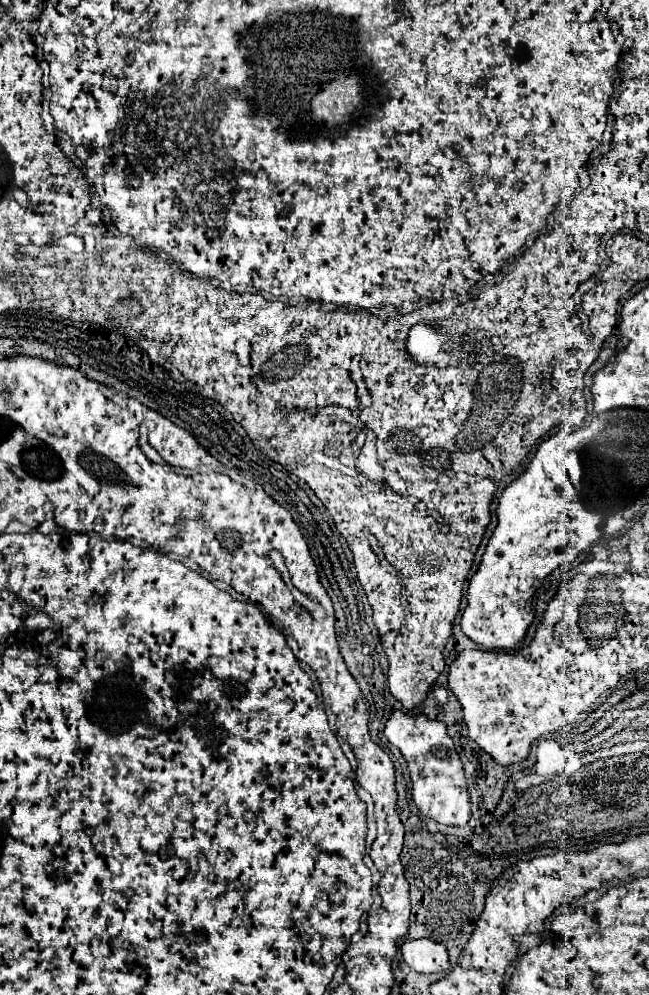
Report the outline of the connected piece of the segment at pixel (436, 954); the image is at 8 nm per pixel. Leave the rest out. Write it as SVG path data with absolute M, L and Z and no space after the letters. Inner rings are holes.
M432 939L404 941L400 951L402 959L418 973L438 973L450 969L446 947Z

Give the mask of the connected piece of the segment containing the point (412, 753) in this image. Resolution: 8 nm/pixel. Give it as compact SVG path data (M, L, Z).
M394 711L384 729L386 739L400 749L412 779L412 797L422 815L442 825L466 825L470 819L470 797L462 771L462 761L446 733L446 725L426 715Z

